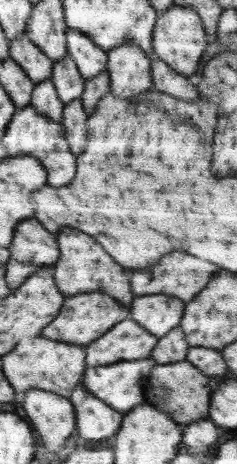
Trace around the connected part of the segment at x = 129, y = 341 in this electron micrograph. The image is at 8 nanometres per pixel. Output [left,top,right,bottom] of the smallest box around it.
[86,321,158,367]

